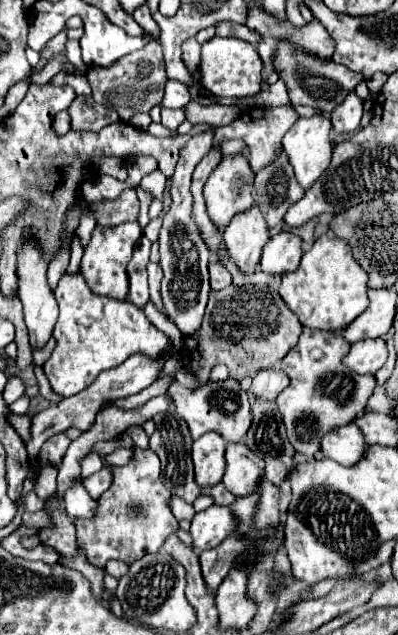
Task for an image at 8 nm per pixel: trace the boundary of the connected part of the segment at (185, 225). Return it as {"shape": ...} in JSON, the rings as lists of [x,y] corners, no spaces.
{"shape":[[[203,132],[197,136],[191,136],[191,142],[181,150],[175,174],[171,176],[173,188],[171,198],[173,204],[163,220],[163,228],[159,232],[159,246],[161,246],[161,266],[163,266],[163,284],[161,284],[161,296],[167,314],[171,314],[171,320],[181,330],[181,334],[191,334],[191,330],[199,328],[199,322],[203,320],[207,296],[209,296],[209,272],[207,272],[207,258],[209,250],[203,242],[203,236],[199,234],[197,222],[191,214],[191,174],[195,166],[201,162],[201,158],[207,154],[213,142],[213,132]]]}

